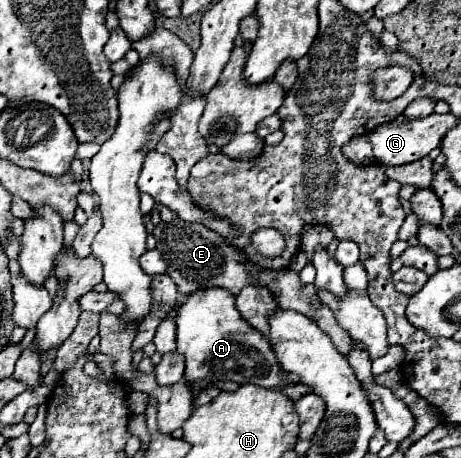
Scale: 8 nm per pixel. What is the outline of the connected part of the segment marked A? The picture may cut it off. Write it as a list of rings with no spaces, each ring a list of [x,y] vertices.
[[[200,289],[200,293],[184,295],[176,311],[178,353],[186,357],[186,379],[218,379],[236,383],[254,383],[262,387],[288,387],[302,383],[294,373],[282,371],[270,343],[250,327],[236,309],[236,295],[226,289]]]

